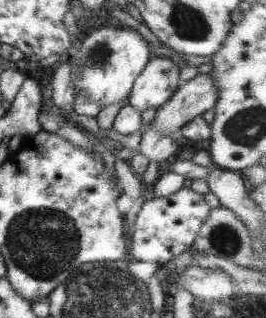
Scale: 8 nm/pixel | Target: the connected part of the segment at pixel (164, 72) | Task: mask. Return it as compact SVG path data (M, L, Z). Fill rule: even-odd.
M152 55L141 74L134 80L127 104L137 111L159 108L178 88L180 69L167 57Z

